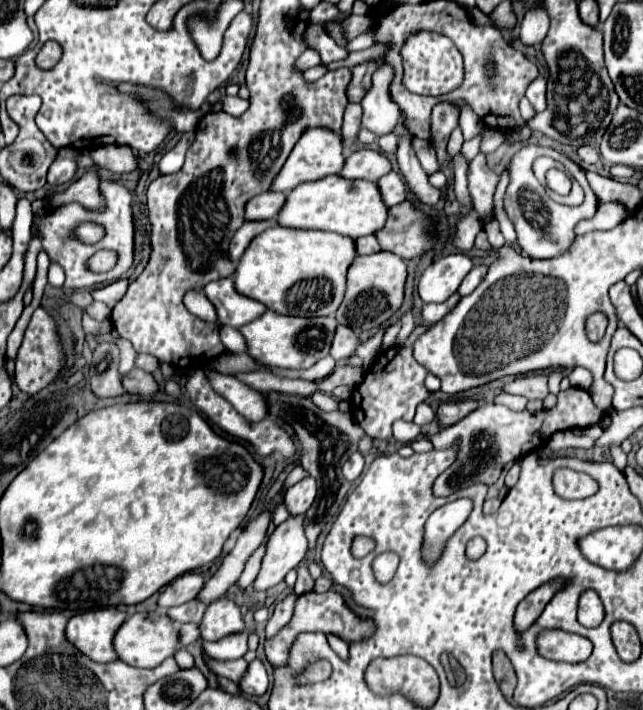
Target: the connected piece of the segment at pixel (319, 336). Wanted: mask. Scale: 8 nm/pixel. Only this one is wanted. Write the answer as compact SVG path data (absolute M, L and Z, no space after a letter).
M266 310L260 318L240 328L246 338L248 352L252 358L278 368L310 368L320 358L328 356L330 344L336 332L336 318L300 318L300 316L284 316L274 310Z

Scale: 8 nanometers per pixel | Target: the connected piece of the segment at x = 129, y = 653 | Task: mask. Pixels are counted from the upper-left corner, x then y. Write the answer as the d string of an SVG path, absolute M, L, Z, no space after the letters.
M138 612L138 614L130 616L118 630L118 636L114 638L114 648L118 650L120 660L130 666L136 666L136 668L154 668L154 666L162 664L166 658L176 654L178 646L180 646L178 626L164 612L154 614L154 616L148 612Z

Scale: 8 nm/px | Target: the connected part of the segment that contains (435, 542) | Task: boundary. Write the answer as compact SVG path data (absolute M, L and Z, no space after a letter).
M458 498L434 510L424 527L424 546L422 556L426 564L434 564L441 556L446 544L446 538L466 522L472 510L470 498Z

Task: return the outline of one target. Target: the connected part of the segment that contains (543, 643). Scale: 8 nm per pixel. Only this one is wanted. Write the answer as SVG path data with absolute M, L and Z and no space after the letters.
M546 632L538 640L538 650L544 658L560 662L584 662L592 654L594 646L588 638L566 634L566 632Z

